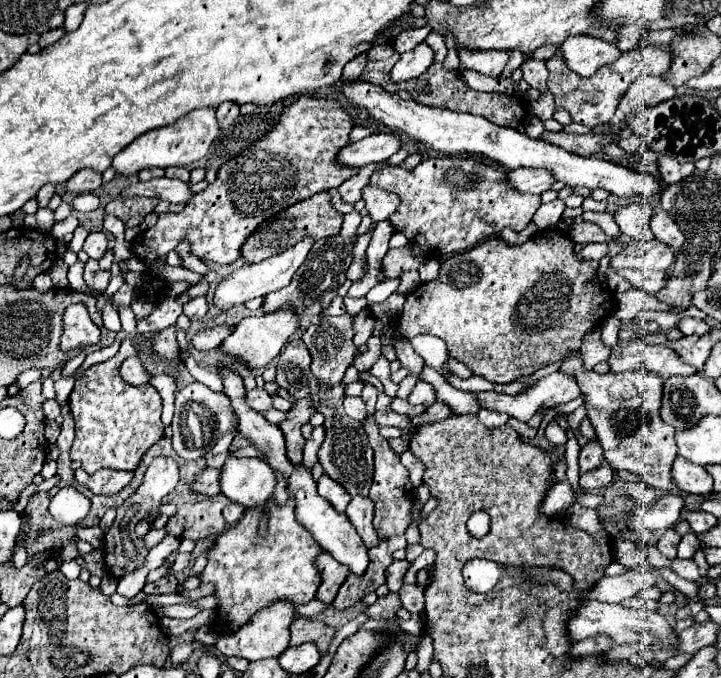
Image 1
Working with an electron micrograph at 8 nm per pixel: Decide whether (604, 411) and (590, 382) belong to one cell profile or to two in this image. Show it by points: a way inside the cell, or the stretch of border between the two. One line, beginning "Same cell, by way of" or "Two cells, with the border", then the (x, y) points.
Same cell, by way of (598, 397)

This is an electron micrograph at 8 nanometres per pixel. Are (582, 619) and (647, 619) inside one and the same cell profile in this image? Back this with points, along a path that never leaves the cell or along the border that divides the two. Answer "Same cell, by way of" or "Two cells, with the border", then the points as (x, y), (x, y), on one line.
Same cell, by way of (595, 626)

